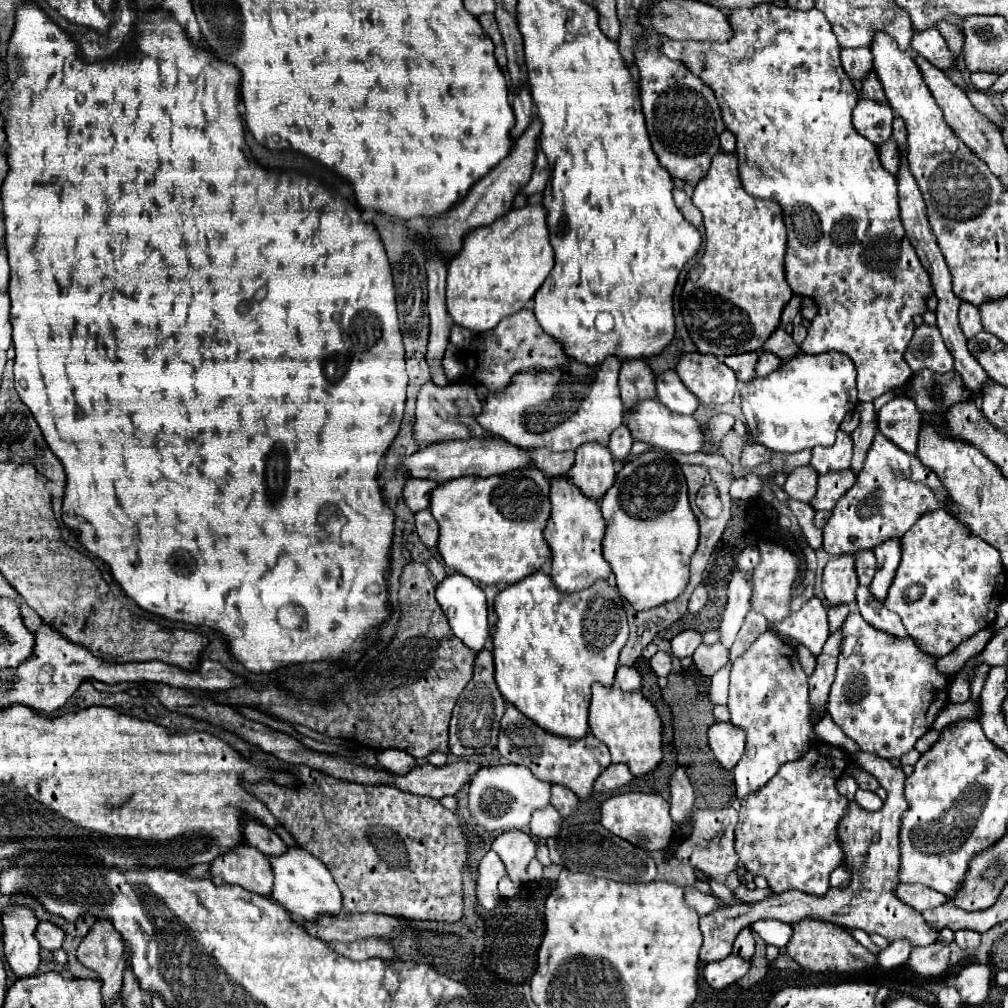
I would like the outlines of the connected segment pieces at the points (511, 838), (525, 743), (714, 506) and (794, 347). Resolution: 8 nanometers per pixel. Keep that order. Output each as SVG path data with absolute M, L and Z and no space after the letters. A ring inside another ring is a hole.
M513 829L513 831L505 831L501 833L491 849L501 857L501 861L505 863L507 869L507 877L515 883L527 883L527 867L531 863L531 859L535 857L535 849L537 843L533 841L533 837L525 831Z
M507 703L507 711L503 715L497 749L509 763L529 767L537 779L563 785L583 801L591 797L595 779L611 765L609 749L599 739L595 739L595 735L589 733L587 739L559 739L555 735L547 735L541 727L535 727L535 723L531 723L531 719L527 719L517 707L511 707L511 703Z
M705 485L697 493L697 507L707 515L707 517L717 517L721 513L721 499L715 489L715 485Z
M781 325L775 335L771 335L771 339L763 345L765 351L773 351L775 355L779 355L783 361L795 357L795 355L801 355L803 349L793 341L793 337L785 331L785 327Z

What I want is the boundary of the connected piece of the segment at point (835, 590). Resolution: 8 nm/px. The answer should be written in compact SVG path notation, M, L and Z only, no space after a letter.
M839 555L833 557L823 571L823 593L831 605L835 603L851 603L855 601L855 591L859 587L855 557Z

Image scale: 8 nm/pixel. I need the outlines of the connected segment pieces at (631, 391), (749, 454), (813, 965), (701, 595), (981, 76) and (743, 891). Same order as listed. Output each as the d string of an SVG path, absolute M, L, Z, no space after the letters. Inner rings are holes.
M633 359L623 363L619 373L619 387L627 413L631 413L633 407L643 399L657 399L655 375L647 365L647 361L643 359Z
M755 445L755 447L743 447L743 453L741 453L741 463L747 467L747 469L753 469L755 465L759 465L759 463L769 463L771 459L775 457L775 453L773 451L769 451L767 447L759 447L759 445Z
M803 919L793 925L793 935L787 943L787 955L799 967L817 971L817 973L819 971L849 973L849 971L861 971L861 969L877 965L877 955L871 953L861 943L857 943L847 929L827 923L827 921L817 921L817 919Z
M699 585L689 599L689 611L699 613L705 607L705 603L707 603L707 589L705 589L705 585Z
M983 71L979 73L971 73L971 85L979 91L987 91L991 87L991 83L997 79L997 75L987 75Z
M741 885L737 891L735 891L735 895L741 899L741 901L745 901L745 903L759 903L759 901L763 901L763 899L767 899L767 897L771 897L771 889L767 887L767 889L747 889L745 885Z

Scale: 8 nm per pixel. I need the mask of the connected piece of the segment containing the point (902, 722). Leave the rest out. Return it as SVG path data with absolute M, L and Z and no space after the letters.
M851 613L843 623L843 647L827 711L861 751L899 759L915 747L915 741L929 731L937 713L947 705L949 685L951 681L937 673L935 657L919 651L911 637L895 639L875 631L859 613Z

